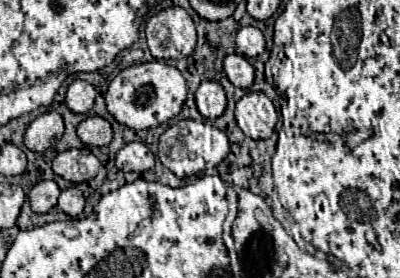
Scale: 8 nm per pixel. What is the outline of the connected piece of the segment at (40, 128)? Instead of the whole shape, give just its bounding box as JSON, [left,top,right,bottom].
[24,111,64,151]

